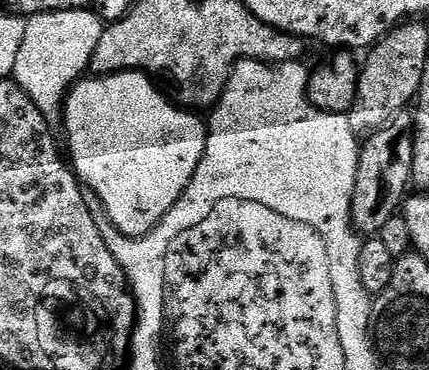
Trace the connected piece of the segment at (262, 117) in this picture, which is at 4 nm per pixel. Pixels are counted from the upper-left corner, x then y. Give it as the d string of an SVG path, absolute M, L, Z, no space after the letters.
M240 60L231 67L227 86L217 105L210 111L212 114L211 118L209 117L205 156L181 200L150 234L144 238L130 238L128 234L122 234L107 217L98 219L101 236L105 244L109 244L109 252L113 252L117 264L121 264L121 268L126 272L127 281L130 282L136 299L143 300L150 294L159 294L163 286L165 287L164 271L154 270L151 262L166 263L173 247L183 235L197 228L197 224L205 224L205 220L209 220L216 208L229 200L265 204L265 208L273 208L273 212L281 216L292 218L295 222L304 222L327 241L327 250L336 263L358 263L361 238L351 219L351 205L359 179L361 138L347 114L333 114L330 109L311 103L309 70L301 63L299 60L287 60L282 64L268 64L263 60Z

